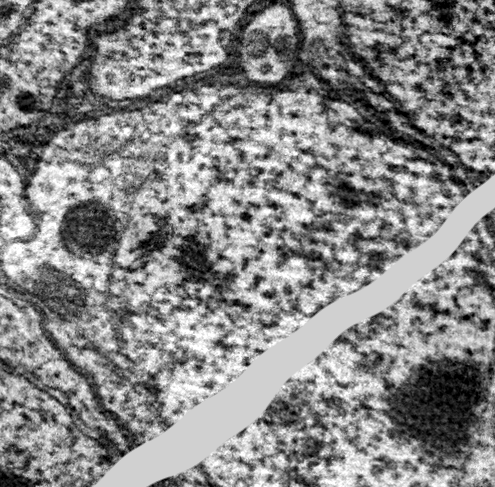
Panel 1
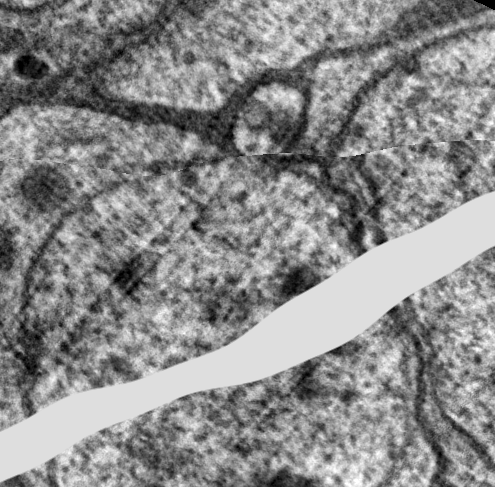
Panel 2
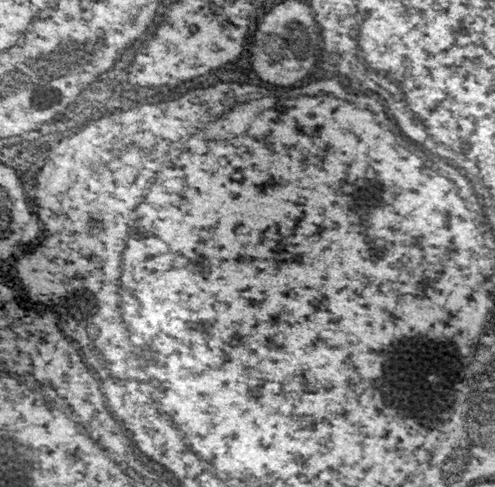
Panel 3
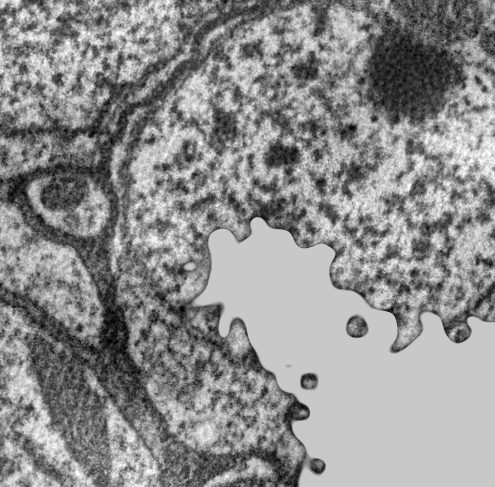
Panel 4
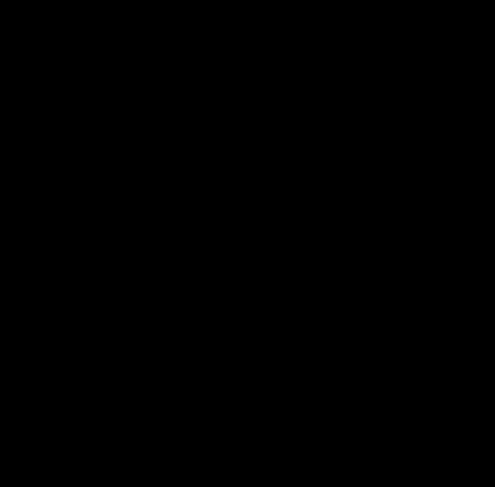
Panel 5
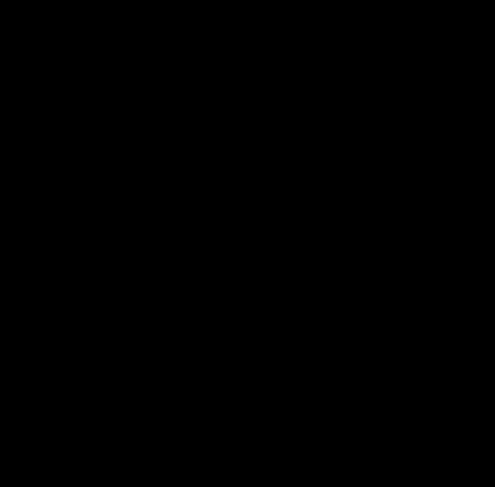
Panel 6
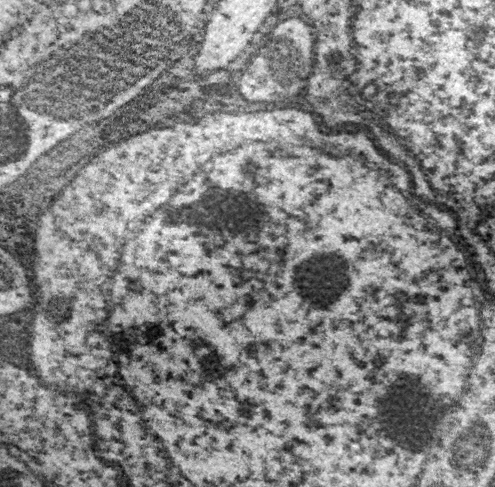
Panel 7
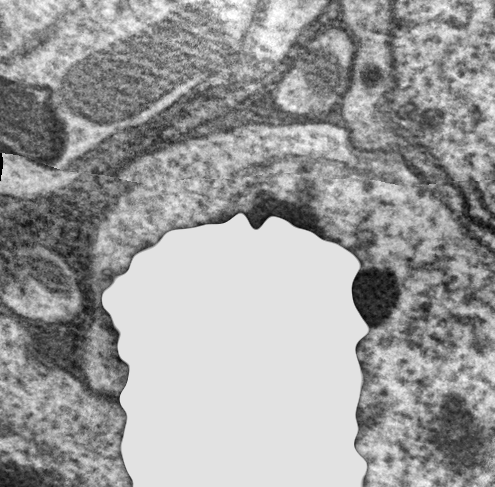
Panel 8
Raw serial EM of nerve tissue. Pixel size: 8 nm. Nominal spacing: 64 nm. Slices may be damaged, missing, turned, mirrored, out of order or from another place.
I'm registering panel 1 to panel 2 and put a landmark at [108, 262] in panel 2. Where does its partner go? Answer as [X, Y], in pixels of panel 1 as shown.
[171, 260]

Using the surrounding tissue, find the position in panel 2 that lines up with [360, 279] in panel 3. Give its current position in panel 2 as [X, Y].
[281, 403]

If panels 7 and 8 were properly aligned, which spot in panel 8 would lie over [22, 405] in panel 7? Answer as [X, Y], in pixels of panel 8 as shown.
[66, 408]

